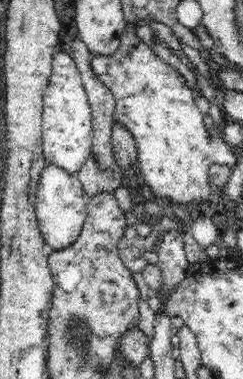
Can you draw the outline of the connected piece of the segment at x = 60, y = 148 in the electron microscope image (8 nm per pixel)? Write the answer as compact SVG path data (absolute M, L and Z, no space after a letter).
M57 51L52 74L45 90L42 114L42 150L47 164L53 164L76 175L92 153L93 116L82 77L75 60L66 51Z

